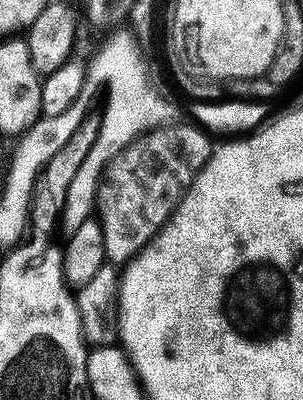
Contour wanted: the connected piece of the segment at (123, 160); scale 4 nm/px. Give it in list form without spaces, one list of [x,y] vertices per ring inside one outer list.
[[[189,125],[165,128],[159,135],[141,140],[104,170],[96,192],[94,213],[102,227],[104,255],[111,264],[127,266],[155,241],[157,234],[171,221],[180,201],[187,196],[196,176],[212,157],[213,138],[203,128]]]

